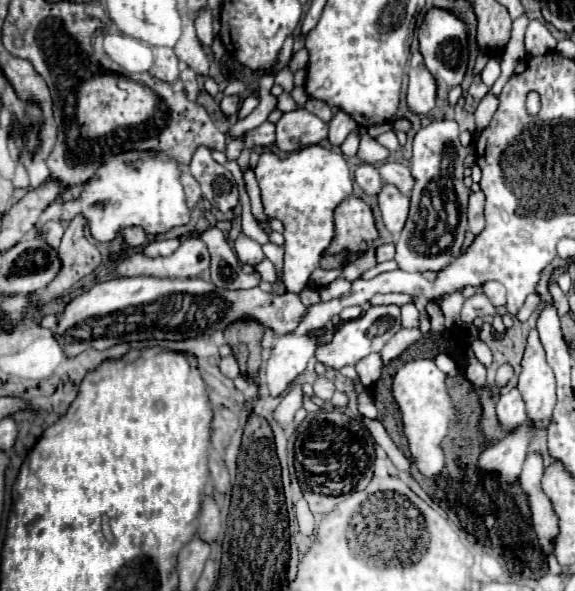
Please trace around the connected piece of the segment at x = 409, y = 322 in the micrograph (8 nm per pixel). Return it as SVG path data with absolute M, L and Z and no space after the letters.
M405 304L401 308L401 318L403 318L405 328L417 328L421 316L419 316L419 310L415 308L415 304Z

